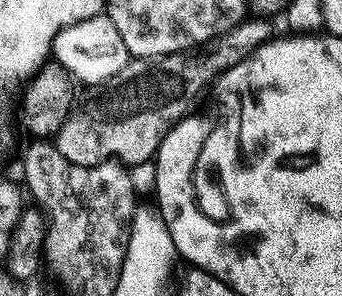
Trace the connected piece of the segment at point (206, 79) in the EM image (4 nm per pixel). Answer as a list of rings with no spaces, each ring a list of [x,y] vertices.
[[[247,16],[215,39],[210,47],[211,54],[199,54],[203,52],[166,54],[160,58],[149,58],[151,66],[143,66],[143,70],[135,66],[131,74],[117,72],[106,84],[100,85],[92,93],[96,93],[92,98],[87,98],[84,102],[76,101],[72,105],[70,113],[67,113],[59,130],[53,135],[54,146],[59,149],[61,156],[65,156],[65,160],[82,166],[96,166],[112,160],[121,162],[128,168],[139,166],[142,162],[150,163],[159,153],[163,135],[175,123],[192,113],[191,105],[194,104],[195,97],[202,92],[203,86],[210,87],[217,72],[241,64],[241,60],[250,58],[258,46],[264,46],[266,42],[276,37],[277,30],[271,27],[271,22],[272,19],[267,16]]]

